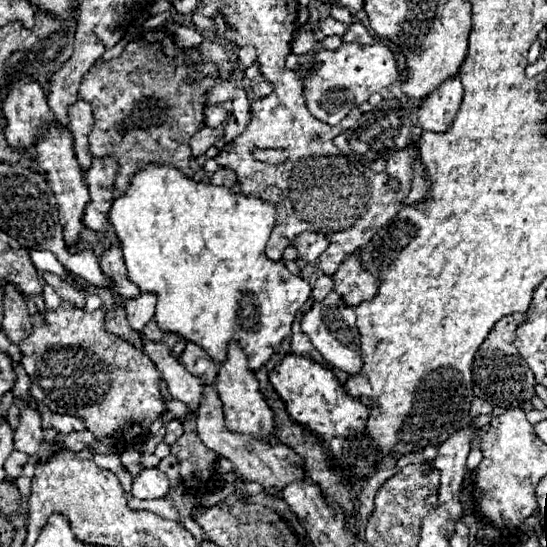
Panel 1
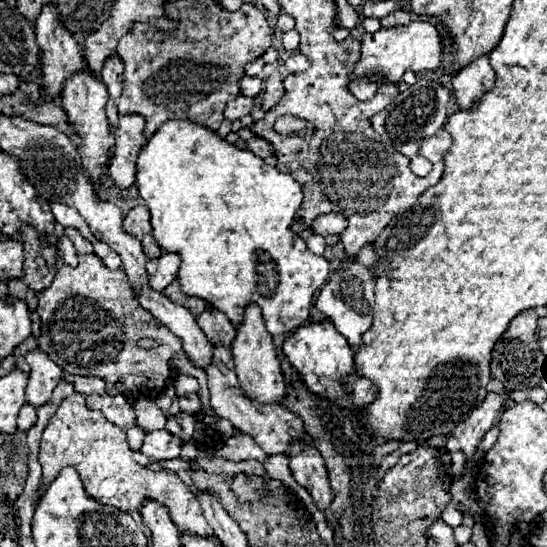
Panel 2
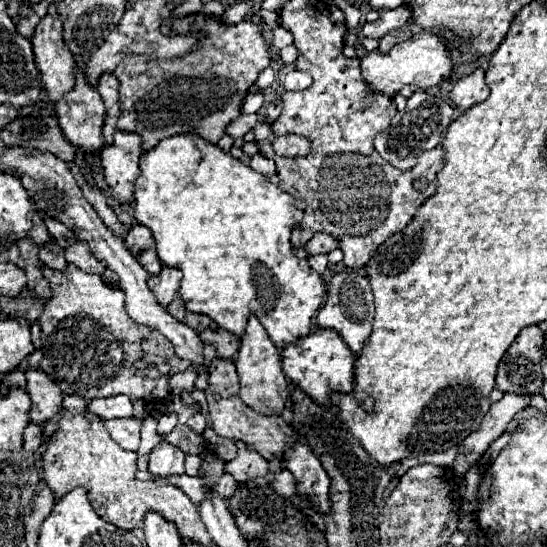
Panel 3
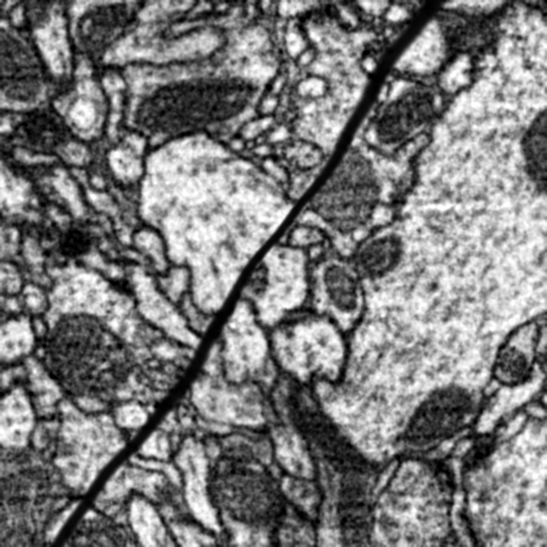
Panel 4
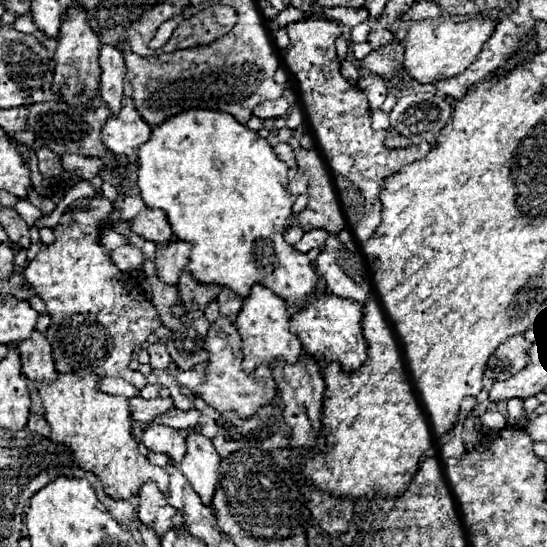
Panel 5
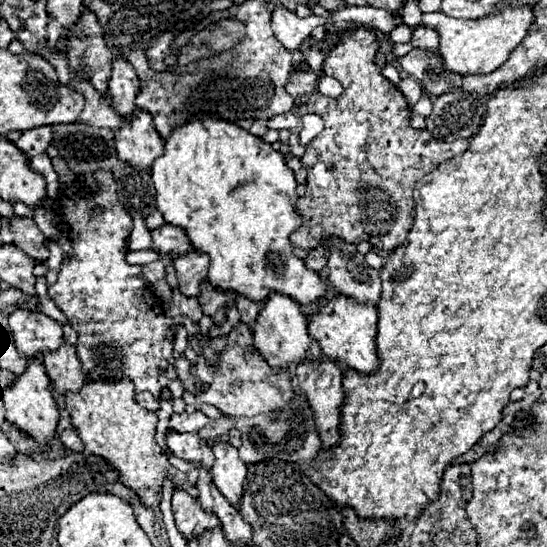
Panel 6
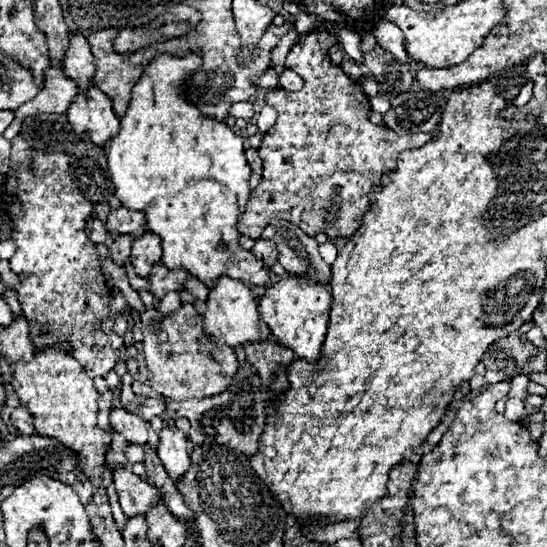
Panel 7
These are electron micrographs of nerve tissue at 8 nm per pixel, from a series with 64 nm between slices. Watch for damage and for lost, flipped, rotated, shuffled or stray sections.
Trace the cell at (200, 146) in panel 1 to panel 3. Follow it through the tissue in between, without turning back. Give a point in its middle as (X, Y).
(245, 123)

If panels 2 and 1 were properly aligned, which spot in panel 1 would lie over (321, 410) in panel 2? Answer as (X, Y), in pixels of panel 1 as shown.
(308, 433)

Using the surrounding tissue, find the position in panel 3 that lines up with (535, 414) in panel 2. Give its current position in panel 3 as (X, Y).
(540, 428)

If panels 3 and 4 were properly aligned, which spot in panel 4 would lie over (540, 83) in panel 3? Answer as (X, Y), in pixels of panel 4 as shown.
(528, 74)

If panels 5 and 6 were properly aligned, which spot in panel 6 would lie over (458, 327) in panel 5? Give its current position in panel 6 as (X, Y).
(505, 324)

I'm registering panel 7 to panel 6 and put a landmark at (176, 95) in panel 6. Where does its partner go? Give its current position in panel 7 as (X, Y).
(134, 83)

